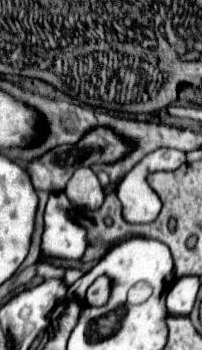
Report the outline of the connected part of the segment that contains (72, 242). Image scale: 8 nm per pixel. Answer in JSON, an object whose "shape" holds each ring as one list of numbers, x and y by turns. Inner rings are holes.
{"shape":[[65,193,49,195,45,207,45,231,41,237,41,257,83,257,85,229,71,219,73,205]]}

